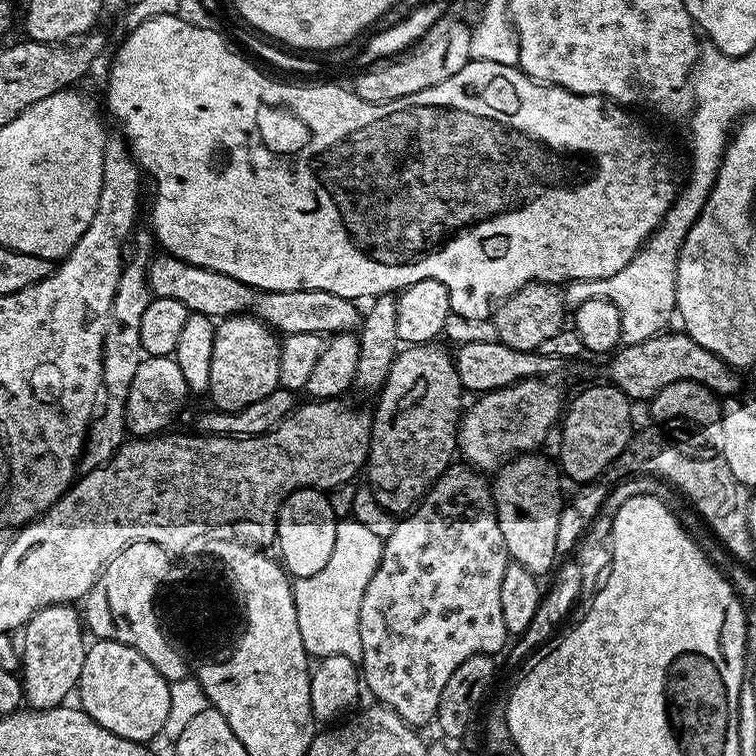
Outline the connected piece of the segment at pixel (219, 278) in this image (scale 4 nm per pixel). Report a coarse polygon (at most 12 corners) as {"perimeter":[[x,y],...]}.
{"perimeter":[[167,254],[155,297],[211,318],[247,314],[284,336],[355,333],[357,301],[267,292]]}

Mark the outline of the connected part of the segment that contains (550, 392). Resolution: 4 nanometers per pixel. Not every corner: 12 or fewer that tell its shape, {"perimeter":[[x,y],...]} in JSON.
{"perimeter":[[544,378],[473,399],[459,455],[496,470],[535,453],[562,412]]}

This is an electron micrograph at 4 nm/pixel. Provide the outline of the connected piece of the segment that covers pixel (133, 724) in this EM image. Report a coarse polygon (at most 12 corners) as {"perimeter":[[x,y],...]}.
{"perimeter":[[122,642],[87,645],[79,707],[139,744],[166,726],[169,681]]}

